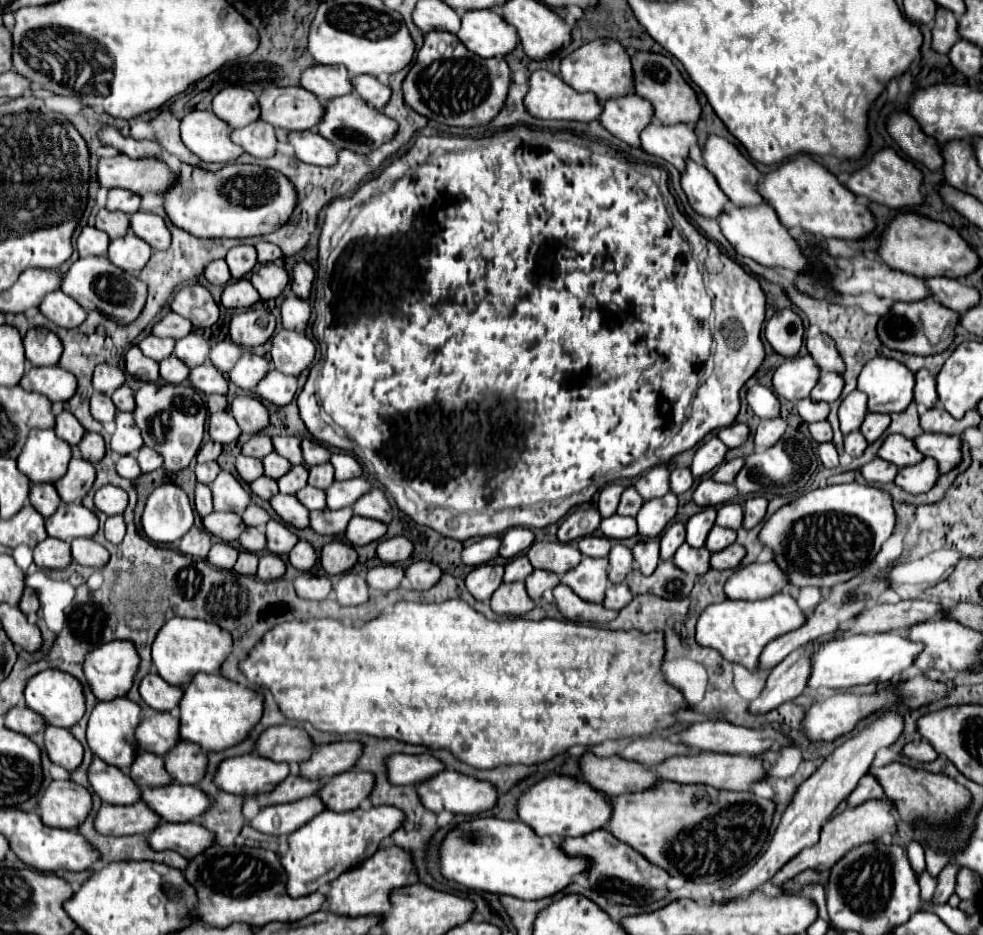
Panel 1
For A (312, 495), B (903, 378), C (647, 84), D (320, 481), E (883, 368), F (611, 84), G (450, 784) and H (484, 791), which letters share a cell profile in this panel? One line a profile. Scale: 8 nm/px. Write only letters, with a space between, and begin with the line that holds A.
A
B E
C
D
F
G H

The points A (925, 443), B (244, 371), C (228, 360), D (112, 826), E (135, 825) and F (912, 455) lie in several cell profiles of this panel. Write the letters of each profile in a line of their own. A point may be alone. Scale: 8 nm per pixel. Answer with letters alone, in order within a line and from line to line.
A
B
C
D E
F

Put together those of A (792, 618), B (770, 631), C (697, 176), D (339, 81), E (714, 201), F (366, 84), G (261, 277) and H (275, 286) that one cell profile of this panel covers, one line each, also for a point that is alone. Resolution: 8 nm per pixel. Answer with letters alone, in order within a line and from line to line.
A B
C E
D
F
G H

